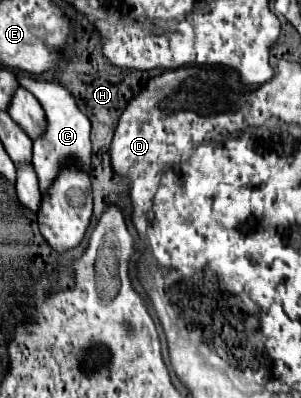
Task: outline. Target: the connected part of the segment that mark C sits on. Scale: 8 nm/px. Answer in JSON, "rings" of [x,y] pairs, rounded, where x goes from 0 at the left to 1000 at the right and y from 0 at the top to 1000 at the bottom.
{"rings":[[[63,183],[56,204],[70,219],[83,219],[90,229],[103,229],[123,244],[123,254],[136,259],[136,269],[150,279],[150,299],[156,299],[143,339],[130,339],[130,349],[110,349],[110,420],[123,430],[136,480],[150,480],[156,465],[169,460],[169,450],[183,450],[183,440],[189,440],[183,430],[196,425],[196,410],[223,394],[249,394],[262,405],[262,415],[296,430],[302,309],[296,309],[289,289],[276,289],[269,274],[256,269],[256,249],[243,244],[243,234],[196,198],[156,198],[143,188]]]}

